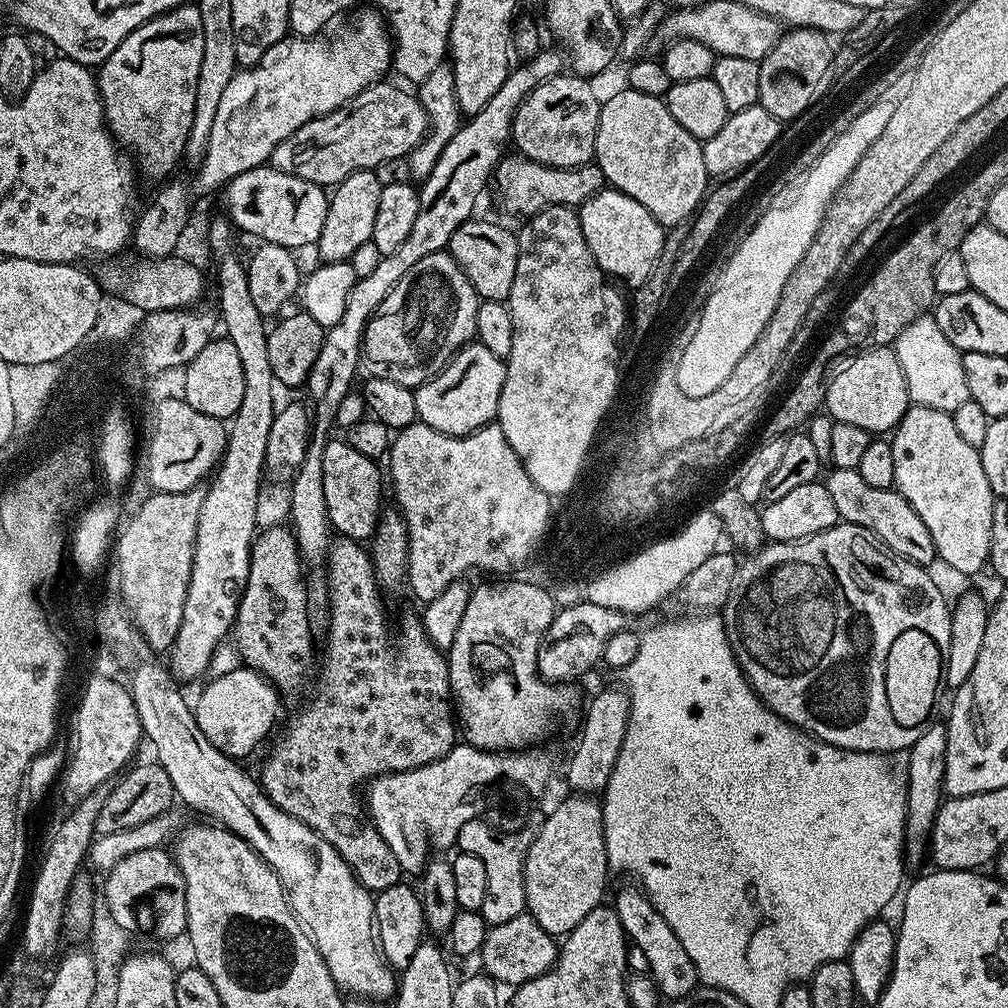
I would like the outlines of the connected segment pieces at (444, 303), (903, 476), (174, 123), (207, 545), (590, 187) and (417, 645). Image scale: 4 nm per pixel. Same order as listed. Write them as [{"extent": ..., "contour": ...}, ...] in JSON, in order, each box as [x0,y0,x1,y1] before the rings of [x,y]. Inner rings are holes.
[{"extent":[362,250,481,390],"contour":[[[447,250],[426,254],[426,258],[422,258],[422,262],[417,262],[414,267],[416,272],[412,272],[412,280],[408,280],[408,284],[394,286],[394,290],[390,290],[390,294],[373,313],[365,326],[362,347],[362,356],[380,360],[380,364],[384,364],[384,368],[396,376],[396,382],[413,390],[425,384],[431,376],[437,376],[451,362],[453,354],[475,337],[481,301],[470,278],[466,278],[462,266],[454,262]]]},{"extent":[890,404,992,576],"contour":[[[912,404],[906,410],[890,439],[894,450],[896,491],[914,506],[914,510],[918,510],[918,518],[926,522],[926,530],[930,530],[930,538],[934,538],[937,557],[964,576],[974,575],[983,564],[985,567],[989,563],[992,554],[992,491],[986,470],[982,470],[979,451],[958,435],[951,412],[921,404]]]},{"extent":[98,2,202,181],"contour":[[[184,2],[180,7],[170,10],[166,14],[156,16],[150,22],[135,28],[132,33],[125,38],[122,43],[106,58],[104,63],[98,68],[98,83],[100,85],[100,94],[104,101],[104,122],[108,126],[108,131],[112,133],[117,145],[121,149],[129,148],[132,152],[137,152],[134,156],[135,163],[139,171],[149,176],[152,180],[163,181],[176,168],[176,163],[184,160],[184,147],[190,138],[190,126],[194,122],[194,90],[198,90],[198,70],[202,67],[202,14],[196,9],[195,3]]]},{"extent":[170,218,278,682],"contour":[[[228,218],[210,220],[211,255],[216,258],[225,255],[216,264],[216,288],[220,291],[218,316],[222,321],[222,332],[224,328],[223,335],[234,342],[238,350],[244,385],[242,406],[238,406],[236,415],[230,421],[224,455],[220,457],[219,465],[211,477],[212,485],[207,485],[202,512],[198,514],[190,586],[186,590],[186,604],[182,606],[182,622],[178,626],[176,641],[170,649],[170,672],[180,682],[196,680],[203,672],[209,671],[216,648],[225,643],[236,623],[240,596],[248,581],[252,545],[258,532],[256,503],[266,473],[266,438],[270,438],[270,426],[278,411],[278,385],[272,377],[270,357],[266,355],[266,320],[254,306],[254,298],[250,298],[247,267],[234,253],[228,252],[236,240],[235,235],[234,225]]]},{"extent":[494,154,606,218],"contour":[[[519,154],[505,155],[494,173],[496,200],[508,216],[527,218],[537,216],[541,210],[552,204],[579,206],[585,204],[594,194],[604,191],[606,181],[602,170],[595,162],[577,168],[555,168],[539,164]]]},{"extent":[258,538,458,894],"contour":[[[340,538],[328,549],[326,559],[326,569],[328,568],[328,604],[330,605],[330,615],[327,620],[326,633],[328,632],[328,653],[324,656],[324,665],[320,668],[320,685],[316,688],[316,693],[312,696],[312,701],[293,718],[288,724],[288,729],[276,740],[276,745],[268,752],[268,757],[264,760],[264,769],[258,772],[258,779],[261,788],[267,796],[272,799],[272,803],[278,805],[286,814],[306,822],[306,826],[313,828],[320,837],[350,866],[350,870],[356,876],[356,881],[375,894],[386,890],[390,886],[401,883],[402,873],[398,858],[394,858],[390,846],[378,834],[378,830],[366,819],[365,809],[362,807],[362,796],[356,791],[363,789],[365,785],[376,779],[378,776],[385,776],[388,772],[405,772],[411,768],[421,768],[438,758],[442,758],[449,750],[455,748],[458,743],[458,724],[454,719],[454,704],[452,698],[452,687],[450,686],[450,674],[448,673],[448,662],[445,655],[432,645],[428,635],[424,633],[424,626],[419,615],[408,616],[400,624],[400,637],[395,640],[390,629],[384,625],[384,604],[380,601],[382,589],[376,583],[376,575],[372,569],[372,558],[369,549],[363,543],[347,538]]]}]

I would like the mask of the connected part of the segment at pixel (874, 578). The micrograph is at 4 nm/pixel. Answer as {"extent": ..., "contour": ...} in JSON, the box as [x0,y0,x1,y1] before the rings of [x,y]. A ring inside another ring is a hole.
{"extent":[722,522,952,753],"contour":[[[838,522],[832,528],[822,530],[805,540],[791,542],[768,542],[758,552],[751,553],[748,560],[736,570],[736,581],[730,590],[730,598],[724,603],[722,619],[728,631],[728,641],[737,662],[748,677],[748,685],[755,690],[761,702],[774,714],[815,736],[817,740],[844,748],[848,752],[892,752],[903,753],[918,738],[922,738],[928,715],[936,704],[936,691],[942,688],[944,660],[950,650],[952,608],[950,600],[940,593],[934,577],[927,567],[903,560],[889,552],[870,530],[862,526]]]}

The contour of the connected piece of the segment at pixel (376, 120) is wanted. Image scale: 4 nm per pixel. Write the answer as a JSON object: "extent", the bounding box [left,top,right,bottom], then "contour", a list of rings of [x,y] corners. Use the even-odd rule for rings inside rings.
{"extent":[272,83,428,186],"contour":[[[388,83],[372,84],[354,98],[350,98],[350,102],[338,106],[338,110],[298,126],[298,130],[294,130],[290,138],[278,142],[278,146],[272,152],[272,167],[321,186],[335,186],[350,174],[376,170],[379,169],[379,164],[388,164],[399,156],[407,157],[428,135],[427,112],[411,91],[403,92],[402,89]]]}

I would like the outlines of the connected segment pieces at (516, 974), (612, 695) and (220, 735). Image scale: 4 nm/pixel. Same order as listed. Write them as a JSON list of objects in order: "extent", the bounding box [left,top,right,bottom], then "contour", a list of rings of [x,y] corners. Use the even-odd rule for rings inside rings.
[{"extent":[478,912,559,988],"contour":[[[525,912],[507,922],[491,925],[479,950],[478,958],[482,960],[485,968],[483,971],[489,979],[501,985],[508,984],[510,988],[517,988],[545,973],[556,963],[558,955],[559,947],[555,937],[542,930],[532,916]]]},{"extent":[568,687,630,794],"contour":[[[623,687],[604,688],[592,701],[587,701],[586,711],[582,716],[584,729],[580,732],[580,741],[568,760],[568,784],[576,794],[600,794],[610,782],[614,762],[622,750],[626,738],[626,726],[630,718],[630,698]]]},{"extent":[194,666,281,758],"contour":[[[247,666],[235,668],[221,676],[213,675],[210,680],[201,690],[200,697],[194,700],[198,730],[202,730],[208,741],[227,756],[241,758],[250,755],[275,726],[281,693],[265,676]]]}]

